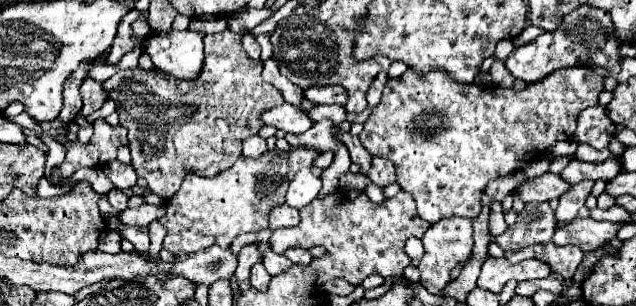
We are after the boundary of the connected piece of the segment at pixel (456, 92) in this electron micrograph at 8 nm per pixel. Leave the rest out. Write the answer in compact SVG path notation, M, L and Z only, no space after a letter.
M566 67L562 71L552 71L546 79L538 81L538 83L530 83L526 89L516 91L516 89L502 89L496 85L476 85L470 83L466 87L462 87L462 83L454 83L454 79L450 79L450 75L446 75L446 71L430 71L430 75L414 75L414 71L406 71L402 77L398 79L388 79L384 93L382 93L382 101L372 109L370 117L364 123L364 131L360 133L360 141L362 145L376 157L386 157L396 165L396 183L412 193L412 197L416 199L418 205L418 215L428 221L428 223L438 223L444 217L468 217L468 219L476 219L482 211L482 195L484 195L484 187L492 181L498 179L502 175L508 175L512 171L518 171L522 167L526 167L526 163L538 155L542 155L550 145L554 145L556 141L564 139L572 139L574 131L576 131L576 117L582 109L586 107L594 107L598 105L598 95L602 91L602 83L604 79L600 75L596 75L592 69L588 67Z

